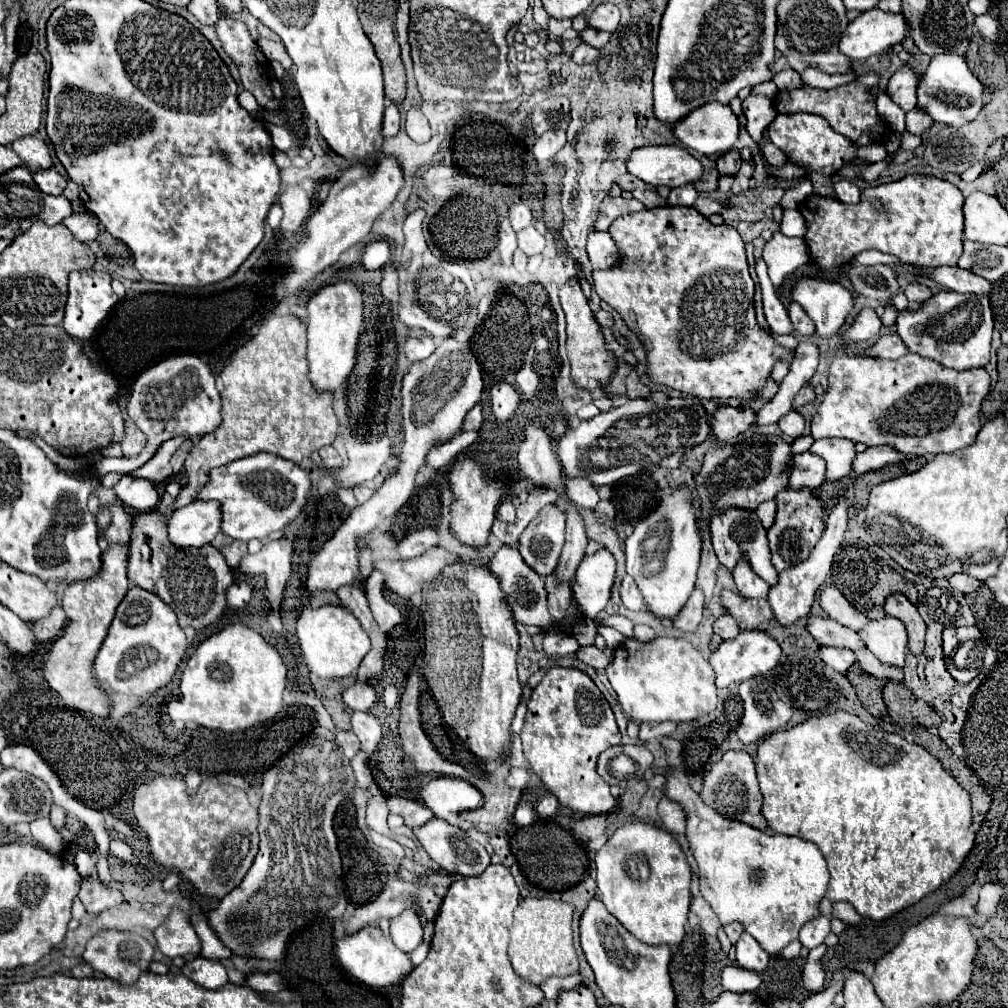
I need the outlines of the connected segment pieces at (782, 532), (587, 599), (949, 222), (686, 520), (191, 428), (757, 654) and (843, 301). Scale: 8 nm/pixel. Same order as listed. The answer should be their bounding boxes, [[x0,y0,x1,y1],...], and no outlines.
[[768,488,826,570],[572,548,616,618],[798,174,964,272],[624,484,702,618],[96,354,220,476],[708,632,782,688],[792,278,854,340]]

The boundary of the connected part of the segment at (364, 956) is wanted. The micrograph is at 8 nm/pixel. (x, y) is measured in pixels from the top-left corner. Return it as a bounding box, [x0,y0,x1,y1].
[334,926,412,988]

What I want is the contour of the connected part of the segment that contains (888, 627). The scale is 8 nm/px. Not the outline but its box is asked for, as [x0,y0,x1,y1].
[858,616,908,666]

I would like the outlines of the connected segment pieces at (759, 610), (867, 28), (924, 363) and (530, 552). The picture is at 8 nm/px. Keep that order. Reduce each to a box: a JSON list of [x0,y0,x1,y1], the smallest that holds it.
[[720,588,776,630],[838,8,910,60],[812,354,990,456],[520,504,564,576]]

